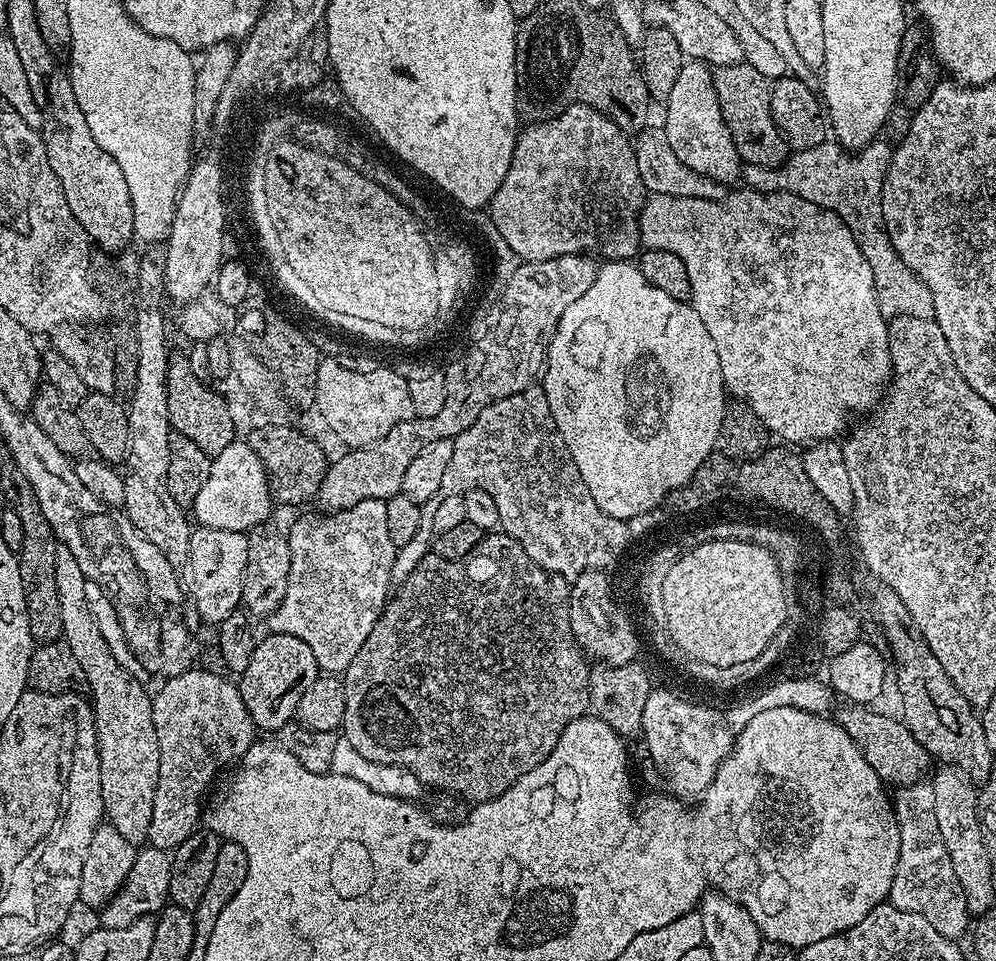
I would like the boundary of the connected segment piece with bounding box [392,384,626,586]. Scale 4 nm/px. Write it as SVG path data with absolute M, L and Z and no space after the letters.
M535 384L526 390L518 391L509 398L499 399L491 403L478 414L473 425L468 426L462 434L452 441L454 453L450 456L449 465L441 477L441 485L433 497L420 505L421 515L418 521L418 534L406 542L396 553L394 566L392 567L393 585L399 586L414 574L414 566L424 556L433 551L434 541L434 515L438 505L443 499L463 496L472 488L478 488L487 492L498 508L499 527L501 531L513 536L518 536L526 550L542 562L542 568L554 568L560 570L573 581L589 570L594 564L604 564L612 560L626 544L626 528L614 520L606 520L600 510L596 508L594 498L590 490L582 481L578 466L574 458L570 457L569 447L558 433L557 424L550 414L549 402L546 399L543 385Z

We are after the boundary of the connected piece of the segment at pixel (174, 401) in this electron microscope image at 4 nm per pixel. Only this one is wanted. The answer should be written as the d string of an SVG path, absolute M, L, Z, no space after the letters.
M187 358L169 359L168 361L168 400L169 422L171 431L190 438L207 456L214 457L222 454L226 446L230 446L237 439L236 420L232 417L232 408L211 388L213 385L191 369L191 362Z

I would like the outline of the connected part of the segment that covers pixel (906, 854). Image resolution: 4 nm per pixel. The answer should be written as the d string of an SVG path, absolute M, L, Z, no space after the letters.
M917 782L903 785L895 793L894 807L896 821L900 831L900 849L898 850L898 866L894 866L894 878L888 891L888 900L898 910L910 910L910 914L922 914L938 934L949 938L960 938L970 928L970 913L966 906L966 894L962 890L962 882L958 882L958 874L954 874L954 862L950 862L950 853L946 850L946 842L942 842L942 830L938 830L938 813L934 810L934 790L931 783Z

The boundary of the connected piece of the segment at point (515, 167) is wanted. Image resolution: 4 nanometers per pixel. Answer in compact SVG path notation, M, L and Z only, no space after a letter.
M569 104L552 119L527 127L517 135L510 170L506 170L506 178L502 178L490 205L494 224L507 245L524 262L566 254L595 254L604 256L600 258L605 261L632 260L642 248L640 211L644 209L646 189L642 174L638 174L636 149L629 133L585 104Z

